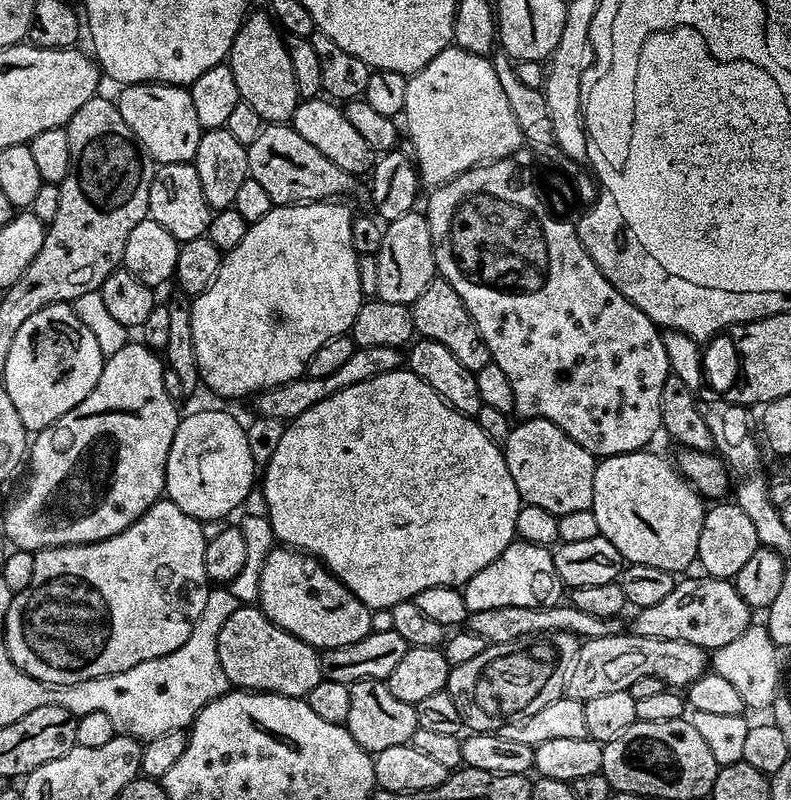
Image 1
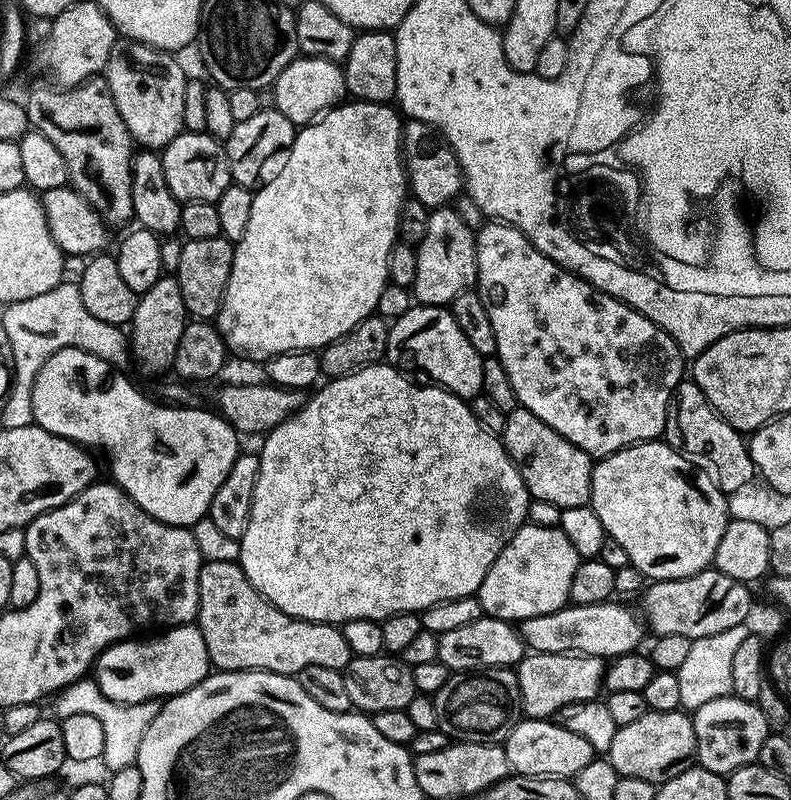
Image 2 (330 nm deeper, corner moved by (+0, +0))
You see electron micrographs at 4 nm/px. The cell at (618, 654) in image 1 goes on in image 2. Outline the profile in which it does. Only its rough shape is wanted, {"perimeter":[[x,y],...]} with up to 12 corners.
{"perimeter":[[532,652],[514,668],[523,715],[597,699],[605,657]]}

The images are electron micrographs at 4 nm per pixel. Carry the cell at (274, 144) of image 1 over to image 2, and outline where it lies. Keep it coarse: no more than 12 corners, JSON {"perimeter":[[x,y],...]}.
{"perimeter":[[261,107],[223,141],[232,183],[255,190],[286,166],[297,131]]}

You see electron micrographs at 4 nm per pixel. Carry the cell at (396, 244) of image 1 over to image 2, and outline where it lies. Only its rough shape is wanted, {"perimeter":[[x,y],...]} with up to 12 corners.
{"perimeter":[[431,209],[415,245],[415,303],[451,305],[476,282],[476,237]]}

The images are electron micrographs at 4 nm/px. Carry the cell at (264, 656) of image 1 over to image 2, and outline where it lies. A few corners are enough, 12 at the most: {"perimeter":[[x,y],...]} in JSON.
{"perimeter":[[201,563],[213,669],[342,670],[343,627],[278,610],[239,563]]}

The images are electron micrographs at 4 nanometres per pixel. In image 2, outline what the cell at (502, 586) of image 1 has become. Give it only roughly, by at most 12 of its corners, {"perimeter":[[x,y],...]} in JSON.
{"perimeter":[[524,523],[478,599],[519,622],[565,607],[581,559],[558,526]]}

